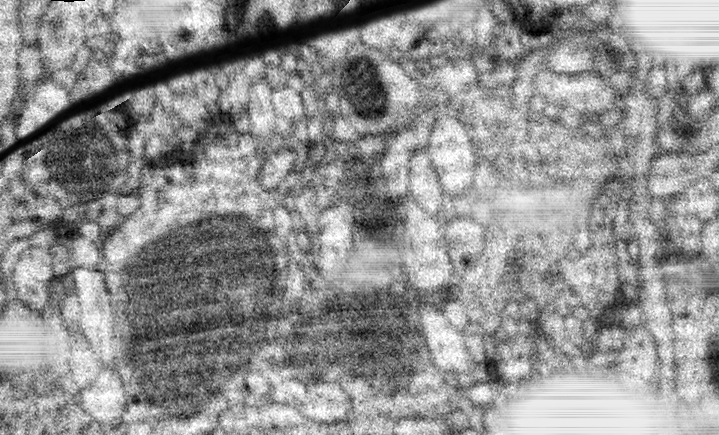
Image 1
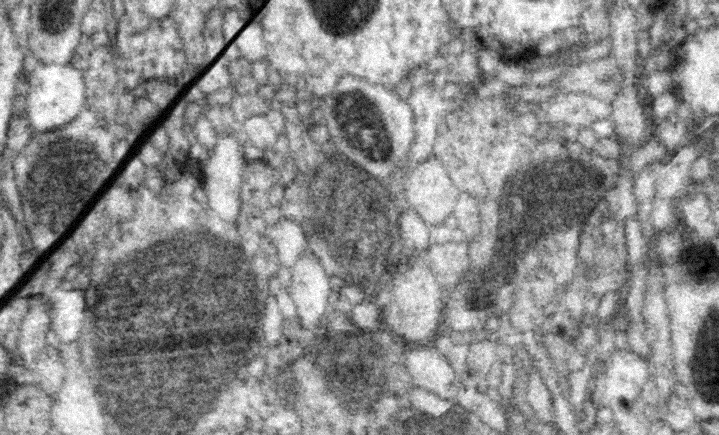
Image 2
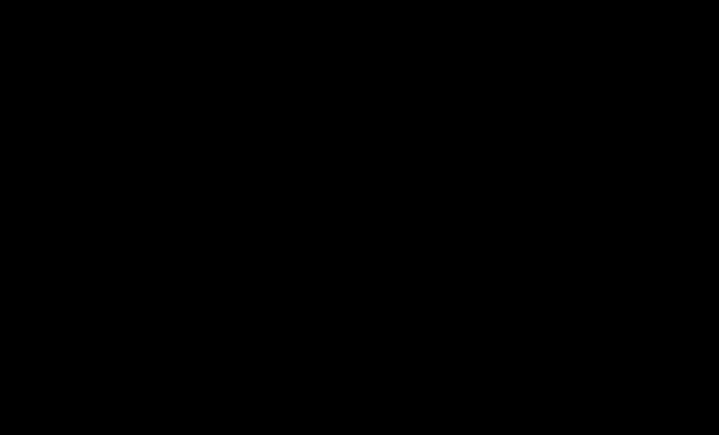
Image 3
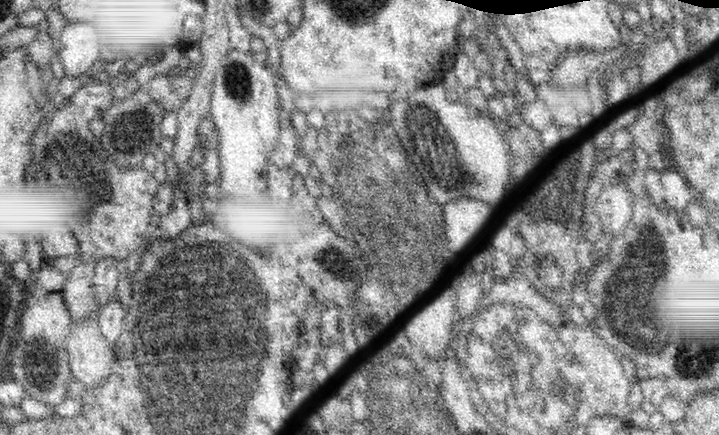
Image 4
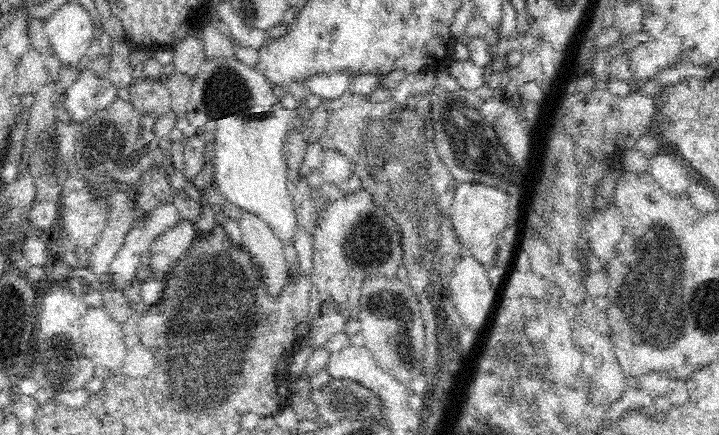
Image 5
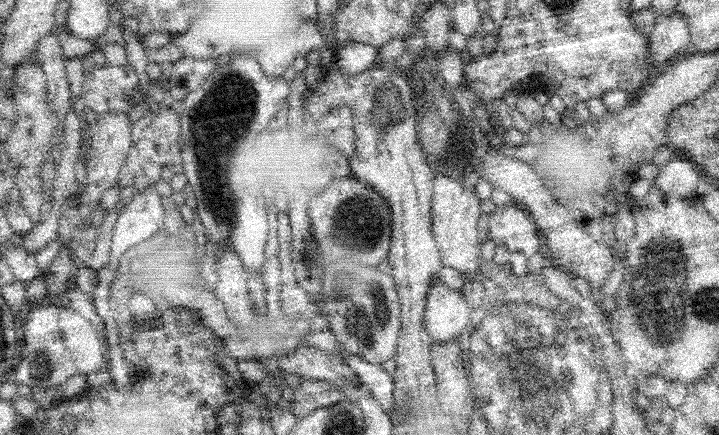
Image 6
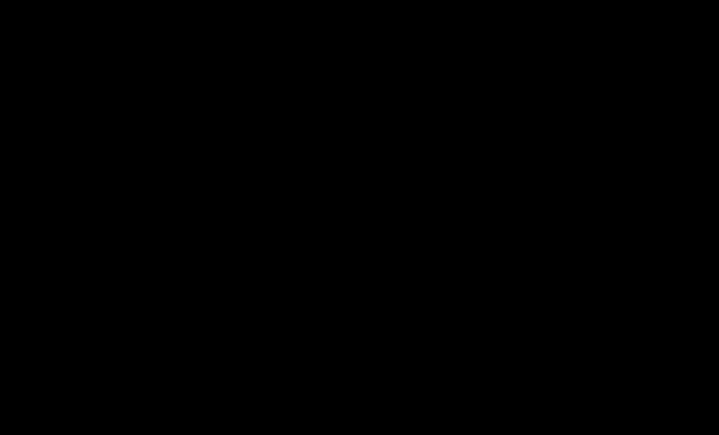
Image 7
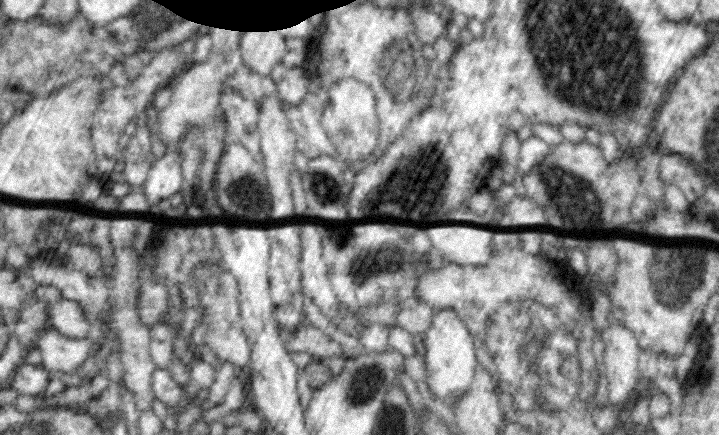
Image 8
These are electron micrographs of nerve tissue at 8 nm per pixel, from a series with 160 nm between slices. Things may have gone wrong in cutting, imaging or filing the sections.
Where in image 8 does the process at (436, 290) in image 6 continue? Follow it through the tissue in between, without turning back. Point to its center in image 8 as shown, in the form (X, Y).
(450, 349)

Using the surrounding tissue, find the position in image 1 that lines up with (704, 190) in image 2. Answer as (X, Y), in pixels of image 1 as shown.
(704, 184)

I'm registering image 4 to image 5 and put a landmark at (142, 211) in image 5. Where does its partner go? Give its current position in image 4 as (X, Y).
(125, 217)

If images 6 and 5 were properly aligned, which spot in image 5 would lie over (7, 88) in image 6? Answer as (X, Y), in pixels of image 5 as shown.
(0, 94)

